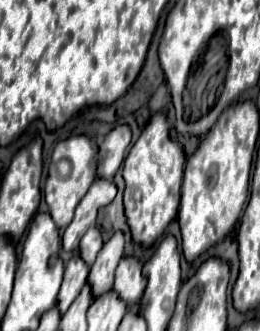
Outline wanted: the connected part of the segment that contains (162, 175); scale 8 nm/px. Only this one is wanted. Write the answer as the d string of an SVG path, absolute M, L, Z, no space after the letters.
M155 113L145 125L141 137L131 147L127 159L123 161L121 175L125 179L125 215L131 227L131 235L135 243L145 247L153 245L175 219L179 207L179 189L185 167L185 153L177 141L169 135L169 121L165 113Z

